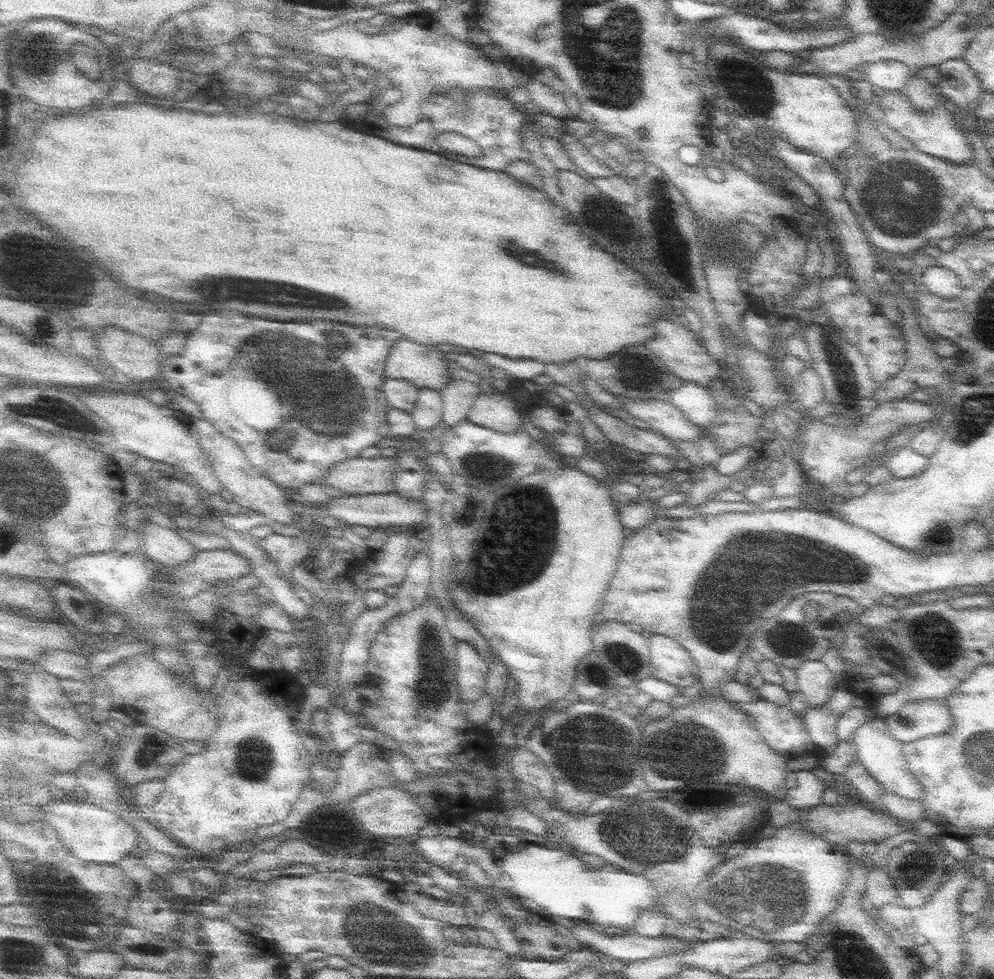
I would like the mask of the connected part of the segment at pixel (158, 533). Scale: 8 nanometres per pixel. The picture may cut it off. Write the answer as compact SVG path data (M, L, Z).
M150 520L144 527L144 541L142 542L142 549L147 557L164 569L186 565L196 555L194 546L176 530L158 526Z

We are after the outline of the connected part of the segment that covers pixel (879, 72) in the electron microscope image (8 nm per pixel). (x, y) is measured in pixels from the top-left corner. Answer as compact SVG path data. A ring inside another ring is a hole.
M880 60L866 70L866 80L890 92L904 91L911 80L911 70L900 60Z

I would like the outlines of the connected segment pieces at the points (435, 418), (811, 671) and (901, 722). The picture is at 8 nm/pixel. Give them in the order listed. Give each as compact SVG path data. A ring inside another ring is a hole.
M419 389L415 407L411 410L418 432L426 432L443 422L443 395L439 390Z
M807 660L798 669L798 690L807 698L812 708L822 708L841 685L823 660Z
M946 698L907 702L896 714L886 719L887 729L903 743L946 732L952 726L952 713Z

